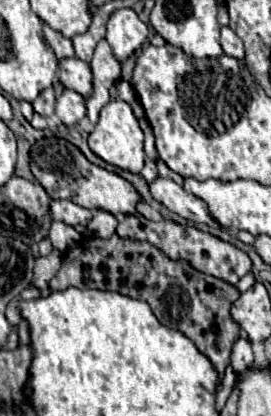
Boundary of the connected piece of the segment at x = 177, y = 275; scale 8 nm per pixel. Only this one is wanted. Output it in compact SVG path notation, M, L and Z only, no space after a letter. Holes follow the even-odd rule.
M116 234L110 240L86 238L64 254L62 266L50 281L49 287L52 291L58 291L70 286L122 292L130 298L148 302L162 326L182 332L212 362L214 370L218 372L218 390L222 388L222 378L230 362L232 346L240 334L238 324L234 324L230 318L230 306L240 296L236 286L226 284L214 276L206 276L190 268L186 262L172 262L152 244L122 240ZM57 278L60 285L56 285Z

